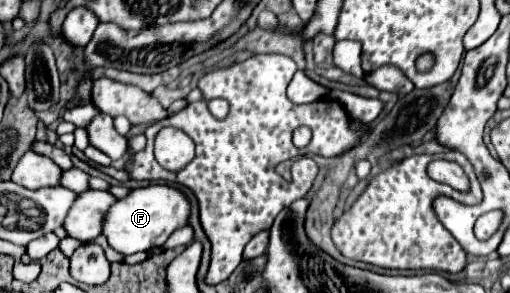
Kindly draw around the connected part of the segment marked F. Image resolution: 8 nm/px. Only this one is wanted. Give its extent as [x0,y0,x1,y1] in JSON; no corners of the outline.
[102,185,190,255]

